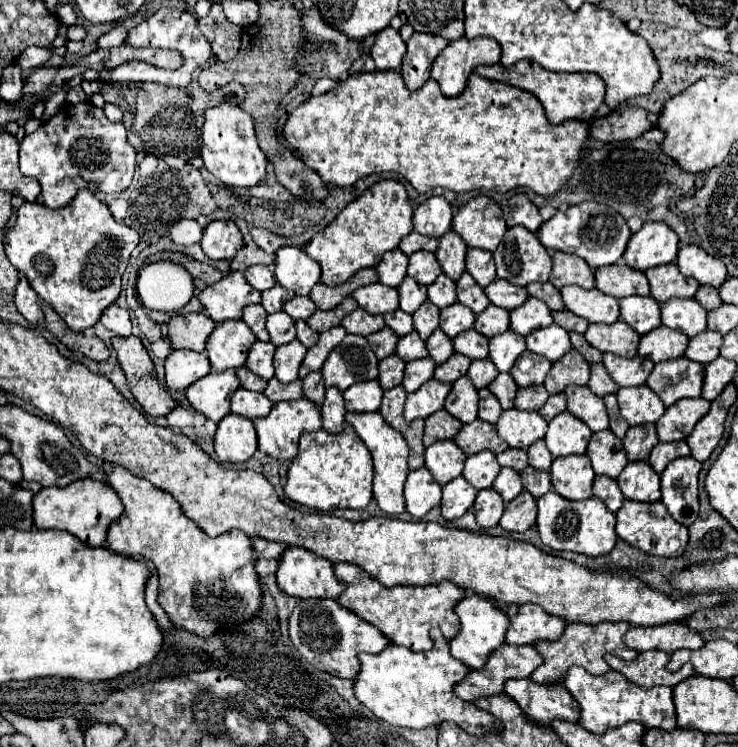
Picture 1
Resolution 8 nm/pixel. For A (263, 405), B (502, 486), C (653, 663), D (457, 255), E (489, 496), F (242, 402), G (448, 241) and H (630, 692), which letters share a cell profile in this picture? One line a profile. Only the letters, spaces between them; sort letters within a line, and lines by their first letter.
A F
B
C
D G
E
H

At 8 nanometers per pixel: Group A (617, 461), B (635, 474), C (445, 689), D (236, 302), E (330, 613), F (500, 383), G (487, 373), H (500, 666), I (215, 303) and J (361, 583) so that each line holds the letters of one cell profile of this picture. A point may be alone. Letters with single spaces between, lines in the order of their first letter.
A
B
C
D I
E
F
G
H
J

